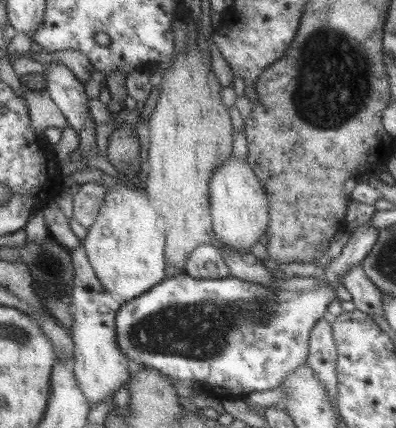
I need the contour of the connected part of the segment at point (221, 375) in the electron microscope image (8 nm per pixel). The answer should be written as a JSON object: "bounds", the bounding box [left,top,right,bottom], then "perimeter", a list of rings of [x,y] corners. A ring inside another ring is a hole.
{"bounds":[115,274,338,398],"perimeter":[[[179,274],[172,278],[167,277],[161,283],[155,285],[131,301],[122,302],[121,307],[117,310],[115,316],[116,342],[118,348],[126,355],[130,361],[134,363],[142,363],[158,369],[160,372],[167,374],[175,380],[180,379],[184,382],[189,380],[205,383],[207,387],[211,387],[213,391],[219,393],[221,391],[227,393],[229,398],[244,398],[253,392],[260,392],[278,388],[284,382],[284,379],[293,373],[298,367],[306,363],[309,353],[309,338],[311,330],[317,321],[324,316],[328,316],[328,305],[334,299],[338,299],[335,290],[331,289],[329,284],[321,282],[315,278],[302,278],[294,275],[288,275],[286,279],[275,279],[274,283],[269,287],[265,287],[260,283],[243,281],[235,276],[229,276],[225,279],[195,279],[190,275]]]}

